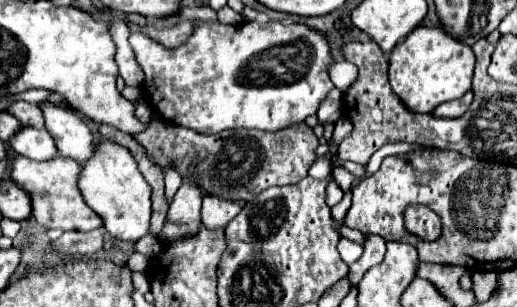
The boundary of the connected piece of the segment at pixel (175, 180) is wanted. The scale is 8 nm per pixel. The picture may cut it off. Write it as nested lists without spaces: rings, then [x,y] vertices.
[[[169,163],[169,165],[163,167],[163,175],[165,175],[165,193],[169,195],[169,201],[171,201],[175,191],[181,185],[181,173],[177,171],[177,167],[173,163]]]

